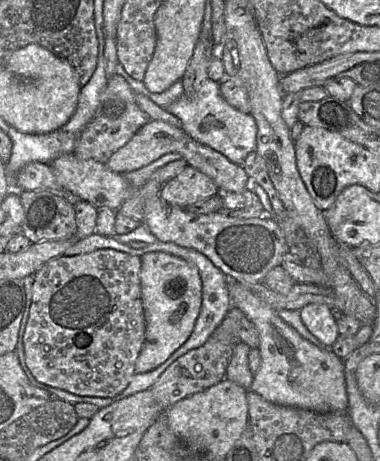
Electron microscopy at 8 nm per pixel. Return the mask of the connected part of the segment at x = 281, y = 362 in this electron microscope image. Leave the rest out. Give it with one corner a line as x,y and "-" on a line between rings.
227,278
232,307
238,308
257,329
260,337
261,365
253,376
249,391
265,400
318,413
347,412
348,397
344,360
330,348
320,348
303,338
284,322
276,310
256,297
243,283

